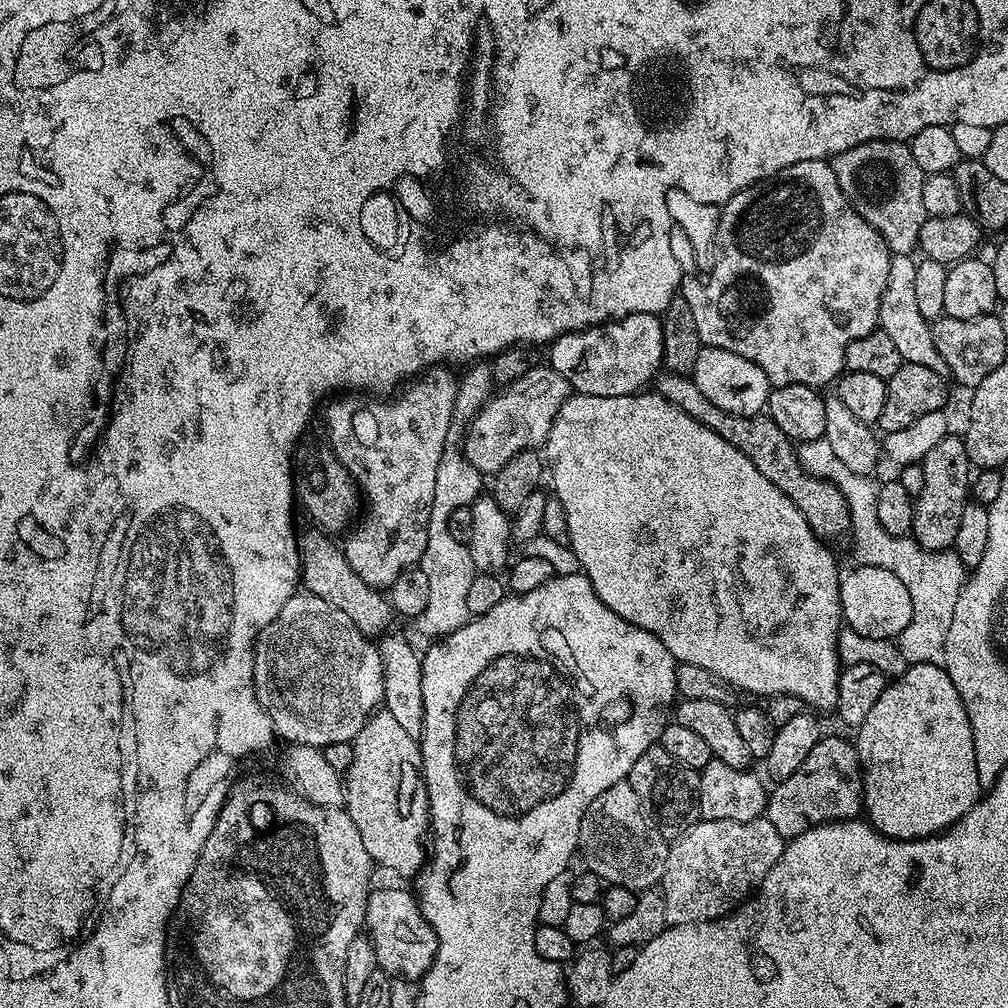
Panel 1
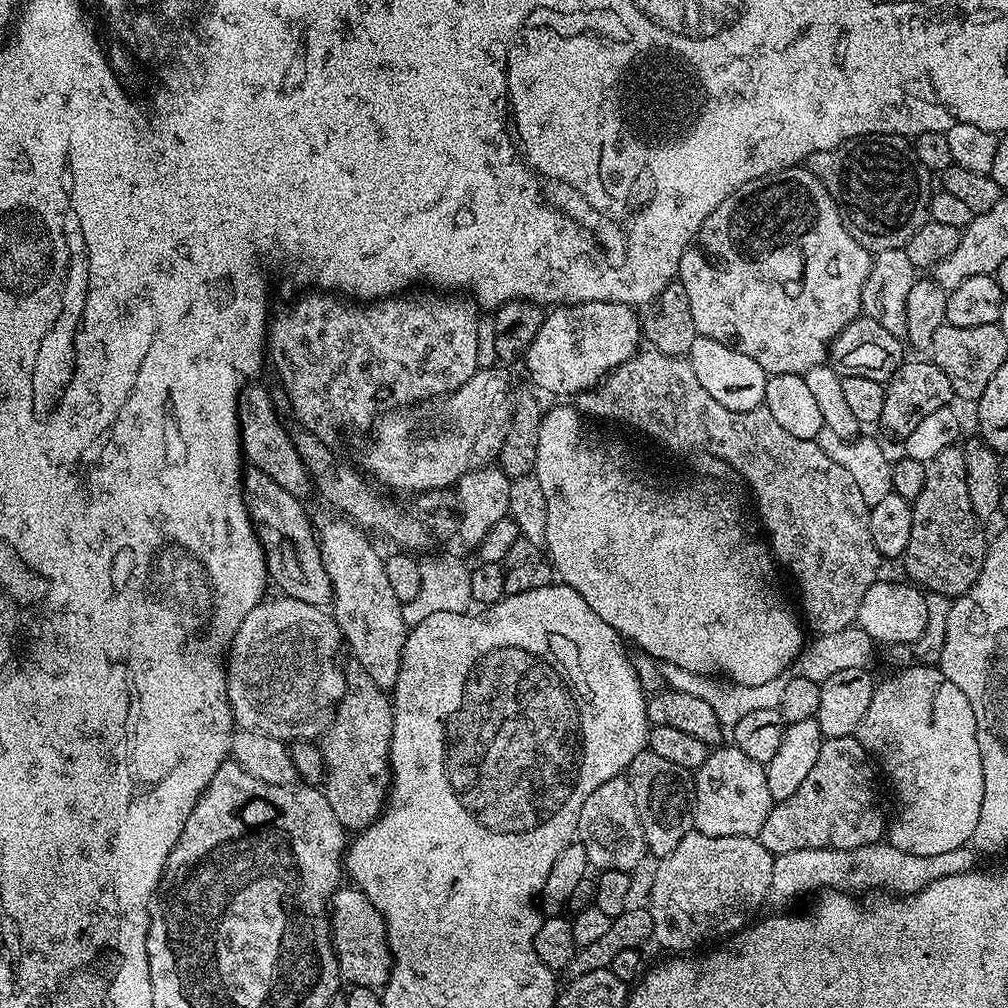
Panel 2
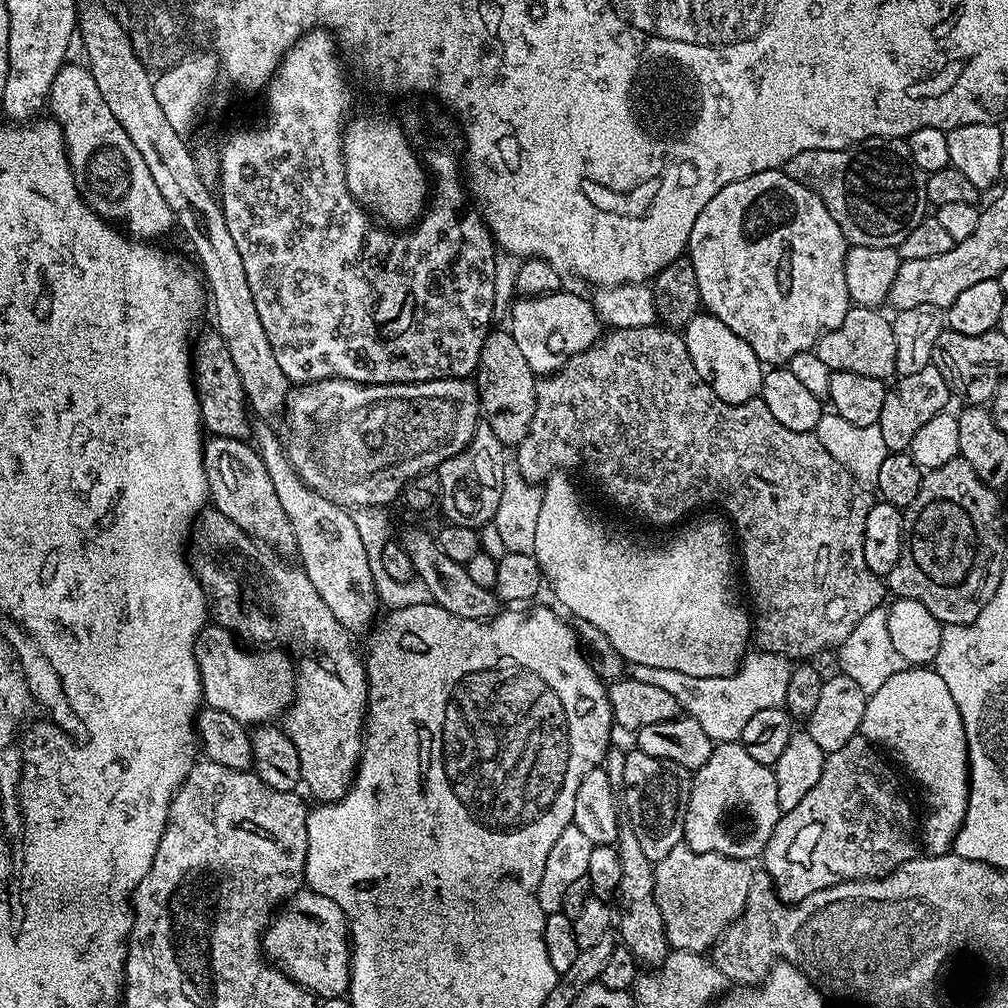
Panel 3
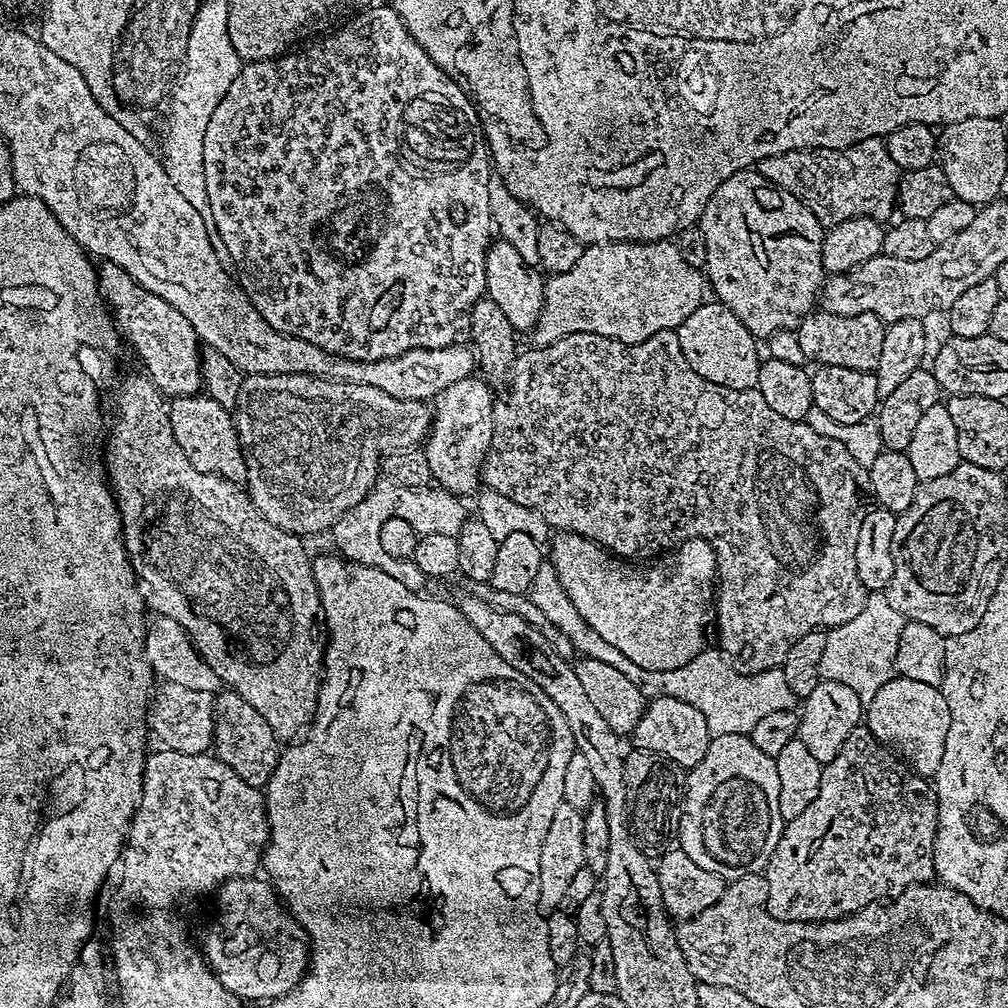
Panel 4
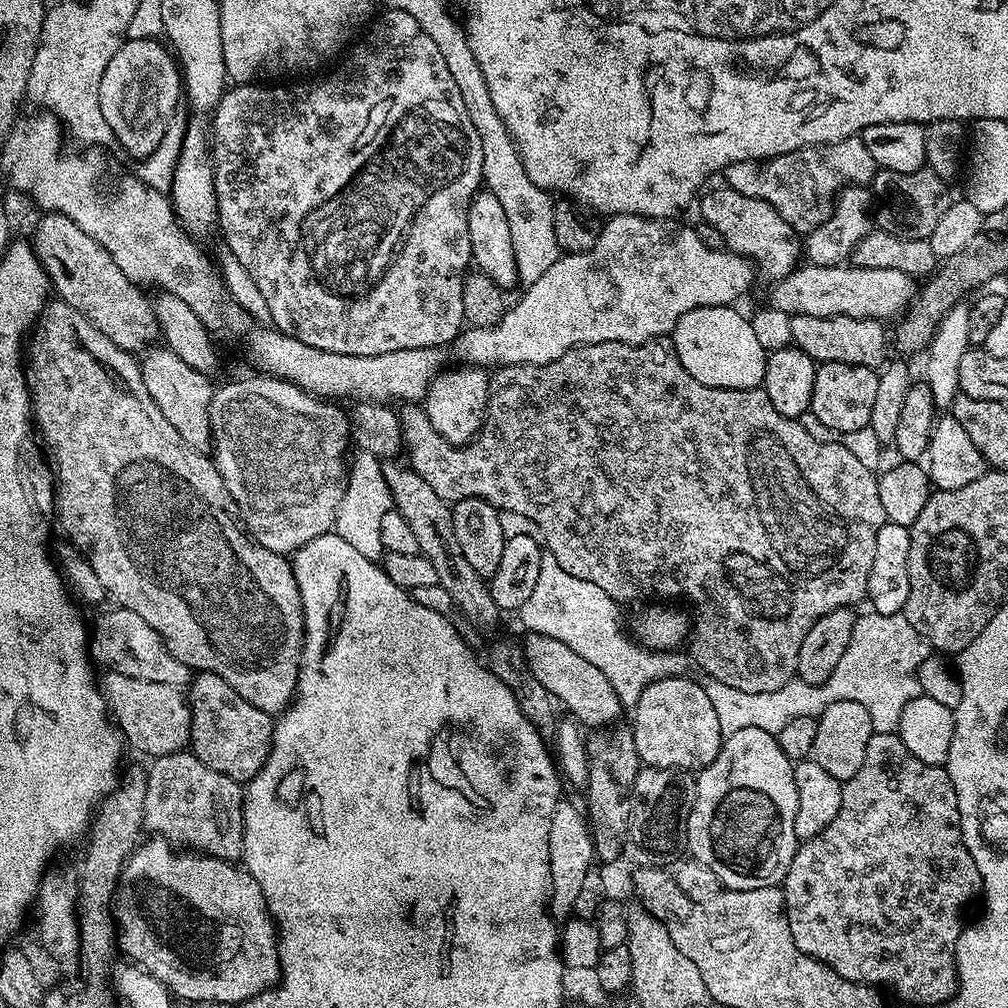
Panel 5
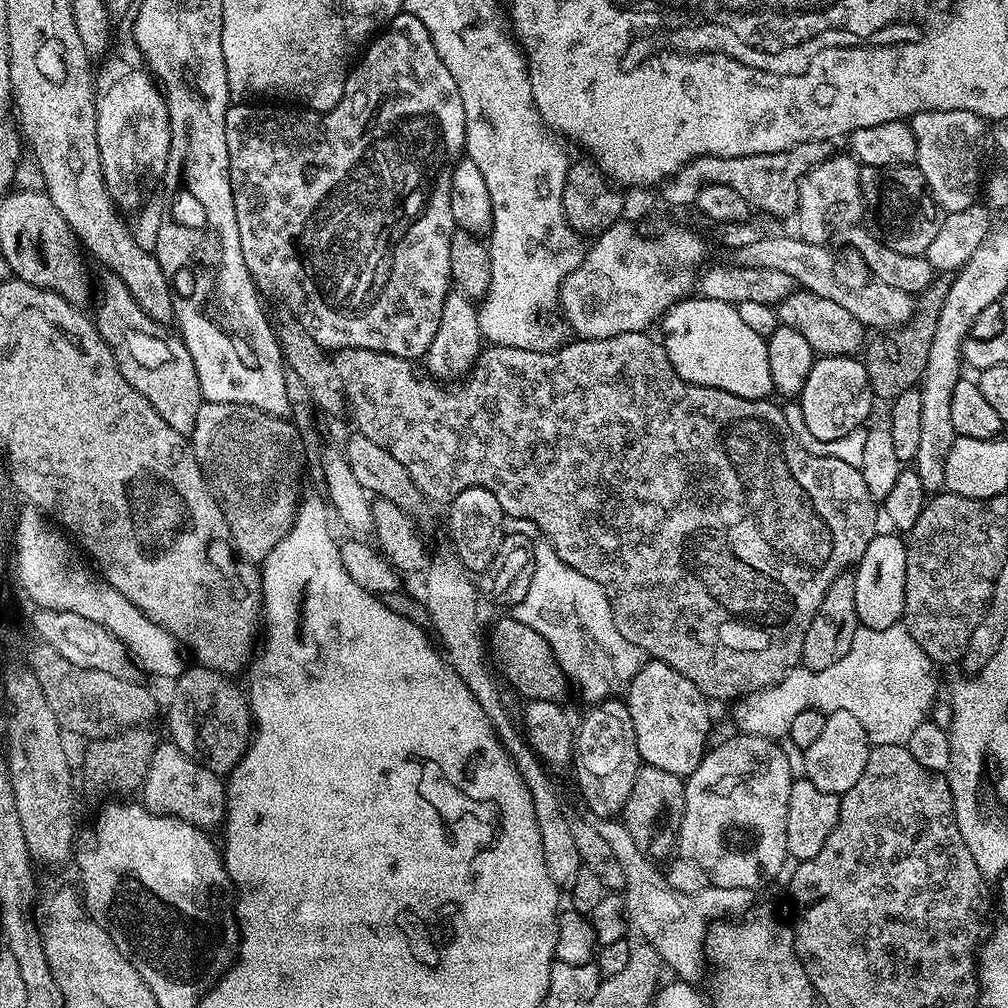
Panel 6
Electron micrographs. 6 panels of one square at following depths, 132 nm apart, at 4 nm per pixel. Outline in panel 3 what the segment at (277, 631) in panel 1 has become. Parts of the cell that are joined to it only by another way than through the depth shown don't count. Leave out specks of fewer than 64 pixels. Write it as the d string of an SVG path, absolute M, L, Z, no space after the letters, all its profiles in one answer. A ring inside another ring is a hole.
M215 622L198 634L196 665L200 671L203 703L214 710L222 710L222 714L230 714L230 718L245 726L259 726L283 717L296 695L293 657L287 651L247 652L239 646L244 647L229 629Z

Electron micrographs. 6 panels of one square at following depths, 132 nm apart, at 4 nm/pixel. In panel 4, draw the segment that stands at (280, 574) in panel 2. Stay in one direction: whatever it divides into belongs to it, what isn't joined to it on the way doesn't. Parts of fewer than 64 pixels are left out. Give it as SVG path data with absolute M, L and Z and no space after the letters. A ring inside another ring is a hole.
M207 394L175 397L167 409L168 424L174 438L197 470L233 482L243 481L247 477L248 461L244 449L240 447L240 435L236 433L236 422L229 409L218 406L218 402Z

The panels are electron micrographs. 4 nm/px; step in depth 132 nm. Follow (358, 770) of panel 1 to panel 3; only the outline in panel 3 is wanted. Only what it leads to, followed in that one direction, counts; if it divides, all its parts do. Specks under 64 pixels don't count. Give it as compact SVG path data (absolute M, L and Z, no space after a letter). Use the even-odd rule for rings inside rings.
M208 510L195 521L196 532L196 564L194 560L194 572L198 577L205 593L210 597L210 616L215 623L221 624L222 627L231 630L241 641L244 640L292 640L291 651L294 653L294 667L296 669L296 695L292 698L292 704L288 711L282 717L282 727L284 733L290 738L290 742L296 747L298 762L300 763L300 779L303 787L308 787L307 795L313 796L313 801L333 804L335 800L340 800L348 792L349 786L352 785L352 779L356 777L356 767L360 764L360 752L364 749L364 725L366 723L366 713L368 711L368 673L366 671L365 661L358 653L352 649L353 637L349 631L334 618L334 614L317 590L314 590L313 583L307 578L303 569L287 559L281 558L277 553L269 550L265 545L257 542L253 537L240 529L230 518L226 518L218 511Z

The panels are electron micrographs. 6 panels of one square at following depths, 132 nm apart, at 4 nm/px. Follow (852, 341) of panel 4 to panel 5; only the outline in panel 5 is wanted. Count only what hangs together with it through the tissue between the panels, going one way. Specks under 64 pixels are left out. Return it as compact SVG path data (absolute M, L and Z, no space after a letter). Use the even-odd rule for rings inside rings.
M793 316L790 322L792 344L810 354L812 360L820 364L846 362L877 370L883 369L889 359L890 336L884 333L884 328L881 321L859 320L849 316Z

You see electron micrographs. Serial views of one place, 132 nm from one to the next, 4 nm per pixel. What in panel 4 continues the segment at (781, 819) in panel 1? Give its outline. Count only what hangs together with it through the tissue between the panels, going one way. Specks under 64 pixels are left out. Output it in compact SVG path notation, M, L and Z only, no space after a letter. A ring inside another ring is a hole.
M867 727L855 728L846 738L842 750L834 757L829 764L823 765L820 778L820 790L818 798L802 810L794 819L787 821L784 832L780 835L778 846L770 858L766 869L766 903L768 913L779 920L790 922L819 922L822 920L840 920L844 916L850 916L859 912L862 908L875 905L885 898L895 898L905 892L914 884L923 884L931 881L934 876L932 866L932 851L936 846L936 829L940 826L939 804L936 801L936 794L933 785L919 772L913 770L893 749L883 745L872 737Z

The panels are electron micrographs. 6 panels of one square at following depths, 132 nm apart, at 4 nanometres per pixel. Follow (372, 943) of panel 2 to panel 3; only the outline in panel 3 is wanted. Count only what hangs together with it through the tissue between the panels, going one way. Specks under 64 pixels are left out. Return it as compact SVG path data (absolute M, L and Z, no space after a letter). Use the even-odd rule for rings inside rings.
M301 890L288 897L263 929L262 951L275 967L308 989L313 996L325 1000L344 996L352 977L352 946L348 922L338 902L311 890Z

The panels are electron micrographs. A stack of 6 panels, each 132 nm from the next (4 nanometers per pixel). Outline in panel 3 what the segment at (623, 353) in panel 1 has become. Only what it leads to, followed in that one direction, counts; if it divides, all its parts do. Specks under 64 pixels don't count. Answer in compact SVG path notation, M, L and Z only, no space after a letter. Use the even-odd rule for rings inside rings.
M561 290L559 292L549 292L546 296L520 298L517 301L517 304L512 308L510 331L514 342L518 342L518 347L521 348L522 354L526 358L526 363L530 365L530 370L536 373L537 377L543 378L552 375L574 354L578 354L582 350L590 350L590 346L594 346L596 341L601 339L602 321L596 312L596 307L593 306L587 295L584 297L579 296L576 292Z

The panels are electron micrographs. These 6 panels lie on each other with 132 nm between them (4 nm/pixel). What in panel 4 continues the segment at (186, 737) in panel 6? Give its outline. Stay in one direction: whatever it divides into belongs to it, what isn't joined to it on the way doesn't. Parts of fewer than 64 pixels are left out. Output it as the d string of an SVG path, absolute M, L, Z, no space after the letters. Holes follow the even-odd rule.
M228 690L216 700L214 754L226 762L226 766L230 766L230 770L234 770L242 782L263 789L279 766L281 751L281 741L277 740L274 730L270 730L270 722L266 722L266 718L262 718L262 714L258 714L258 710L246 702L246 698Z

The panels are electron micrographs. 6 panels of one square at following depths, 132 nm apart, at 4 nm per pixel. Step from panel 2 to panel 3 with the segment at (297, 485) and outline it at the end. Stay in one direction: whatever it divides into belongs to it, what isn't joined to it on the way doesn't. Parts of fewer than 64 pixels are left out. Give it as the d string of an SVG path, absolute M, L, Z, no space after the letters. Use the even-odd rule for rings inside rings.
M209 334L200 340L200 345L194 348L194 383L200 401L200 418L205 429L209 428L212 436L225 436L235 440L244 440L250 432L250 405L248 397L242 390L242 378L238 378L238 370L234 370L234 362L230 359L230 354L224 348L224 343L219 336Z

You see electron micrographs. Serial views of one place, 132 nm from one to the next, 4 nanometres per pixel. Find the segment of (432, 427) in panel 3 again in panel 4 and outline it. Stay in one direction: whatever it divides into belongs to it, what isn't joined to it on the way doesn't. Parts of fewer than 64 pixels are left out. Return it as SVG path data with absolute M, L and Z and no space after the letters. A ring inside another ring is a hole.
M306 374L245 375L234 419L248 461L246 491L254 506L274 526L309 538L315 532L327 533L344 512L366 499L378 484L376 471L387 452L419 449L427 441L434 412L425 401L390 398L374 386L348 384L345 380Z

